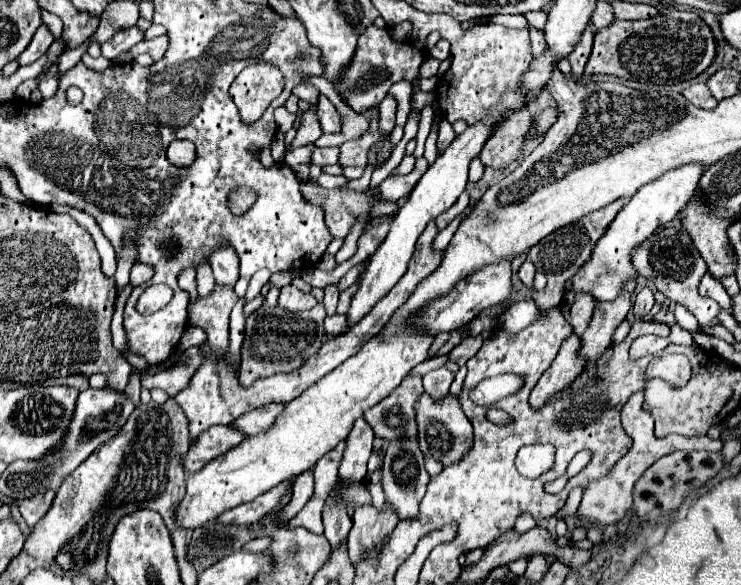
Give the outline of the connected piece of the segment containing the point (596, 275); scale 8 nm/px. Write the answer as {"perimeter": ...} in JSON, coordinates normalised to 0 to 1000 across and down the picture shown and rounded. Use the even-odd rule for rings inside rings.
{"perimeter":[[[927,280],[862,321],[862,328],[857,328],[849,349],[835,359],[830,376],[822,383],[816,400],[808,407],[795,444],[781,458],[781,465],[771,479],[765,479],[762,499],[773,496],[773,499],[798,503],[803,513],[830,513],[841,499],[843,485],[849,479],[860,479],[862,472],[852,448],[857,424],[865,414],[870,414],[884,397],[884,390],[906,379],[924,356],[924,349],[935,338],[935,328],[943,315],[943,301],[949,297],[949,291],[951,287],[943,280]]]}

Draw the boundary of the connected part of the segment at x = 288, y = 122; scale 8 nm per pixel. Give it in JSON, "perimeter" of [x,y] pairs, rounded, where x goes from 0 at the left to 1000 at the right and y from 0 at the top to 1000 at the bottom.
{"perimeter":[[[379,181],[379,185],[374,185],[371,188],[371,212],[374,212],[374,219],[377,219],[377,226],[379,229],[385,229],[387,222],[393,222],[393,215],[395,215],[395,209],[398,209],[398,195],[393,195],[393,191],[387,191],[387,185],[385,181]]]}

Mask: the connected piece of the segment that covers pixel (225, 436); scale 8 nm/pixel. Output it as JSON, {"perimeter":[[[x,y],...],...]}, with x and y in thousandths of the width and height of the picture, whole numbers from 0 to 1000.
{"perimeter":[[[285,728],[279,738],[274,738],[263,762],[255,766],[250,779],[250,803],[252,807],[269,807],[279,790],[290,786],[293,779],[301,779],[312,766],[323,762],[333,745],[320,735],[317,728]]]}

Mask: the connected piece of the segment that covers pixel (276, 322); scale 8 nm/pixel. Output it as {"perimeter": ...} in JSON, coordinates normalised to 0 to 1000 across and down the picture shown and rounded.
{"perimeter":[[[430,516],[422,530],[414,533],[387,533],[382,526],[363,526],[355,520],[347,533],[333,544],[331,557],[331,585],[325,595],[325,626],[323,626],[323,653],[328,660],[339,660],[350,646],[360,646],[377,636],[393,636],[430,602],[439,581],[436,568],[439,526]]]}

